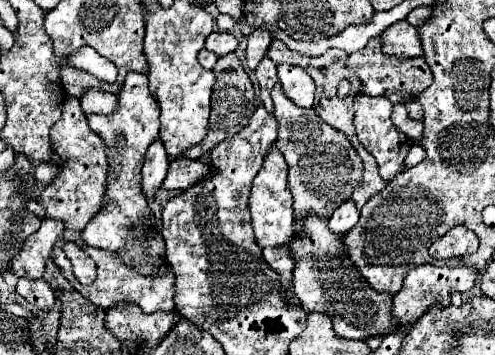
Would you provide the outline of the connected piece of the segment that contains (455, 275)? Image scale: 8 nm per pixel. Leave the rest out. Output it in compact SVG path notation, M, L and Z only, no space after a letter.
M423 264L419 268L413 268L407 278L403 288L393 296L393 316L399 320L399 324L407 324L415 318L419 318L421 314L425 314L431 306L441 304L447 306L449 304L449 294L451 290L459 290L459 292L467 292L475 286L479 272L475 272L475 268L467 268L467 266L433 266L433 264Z

